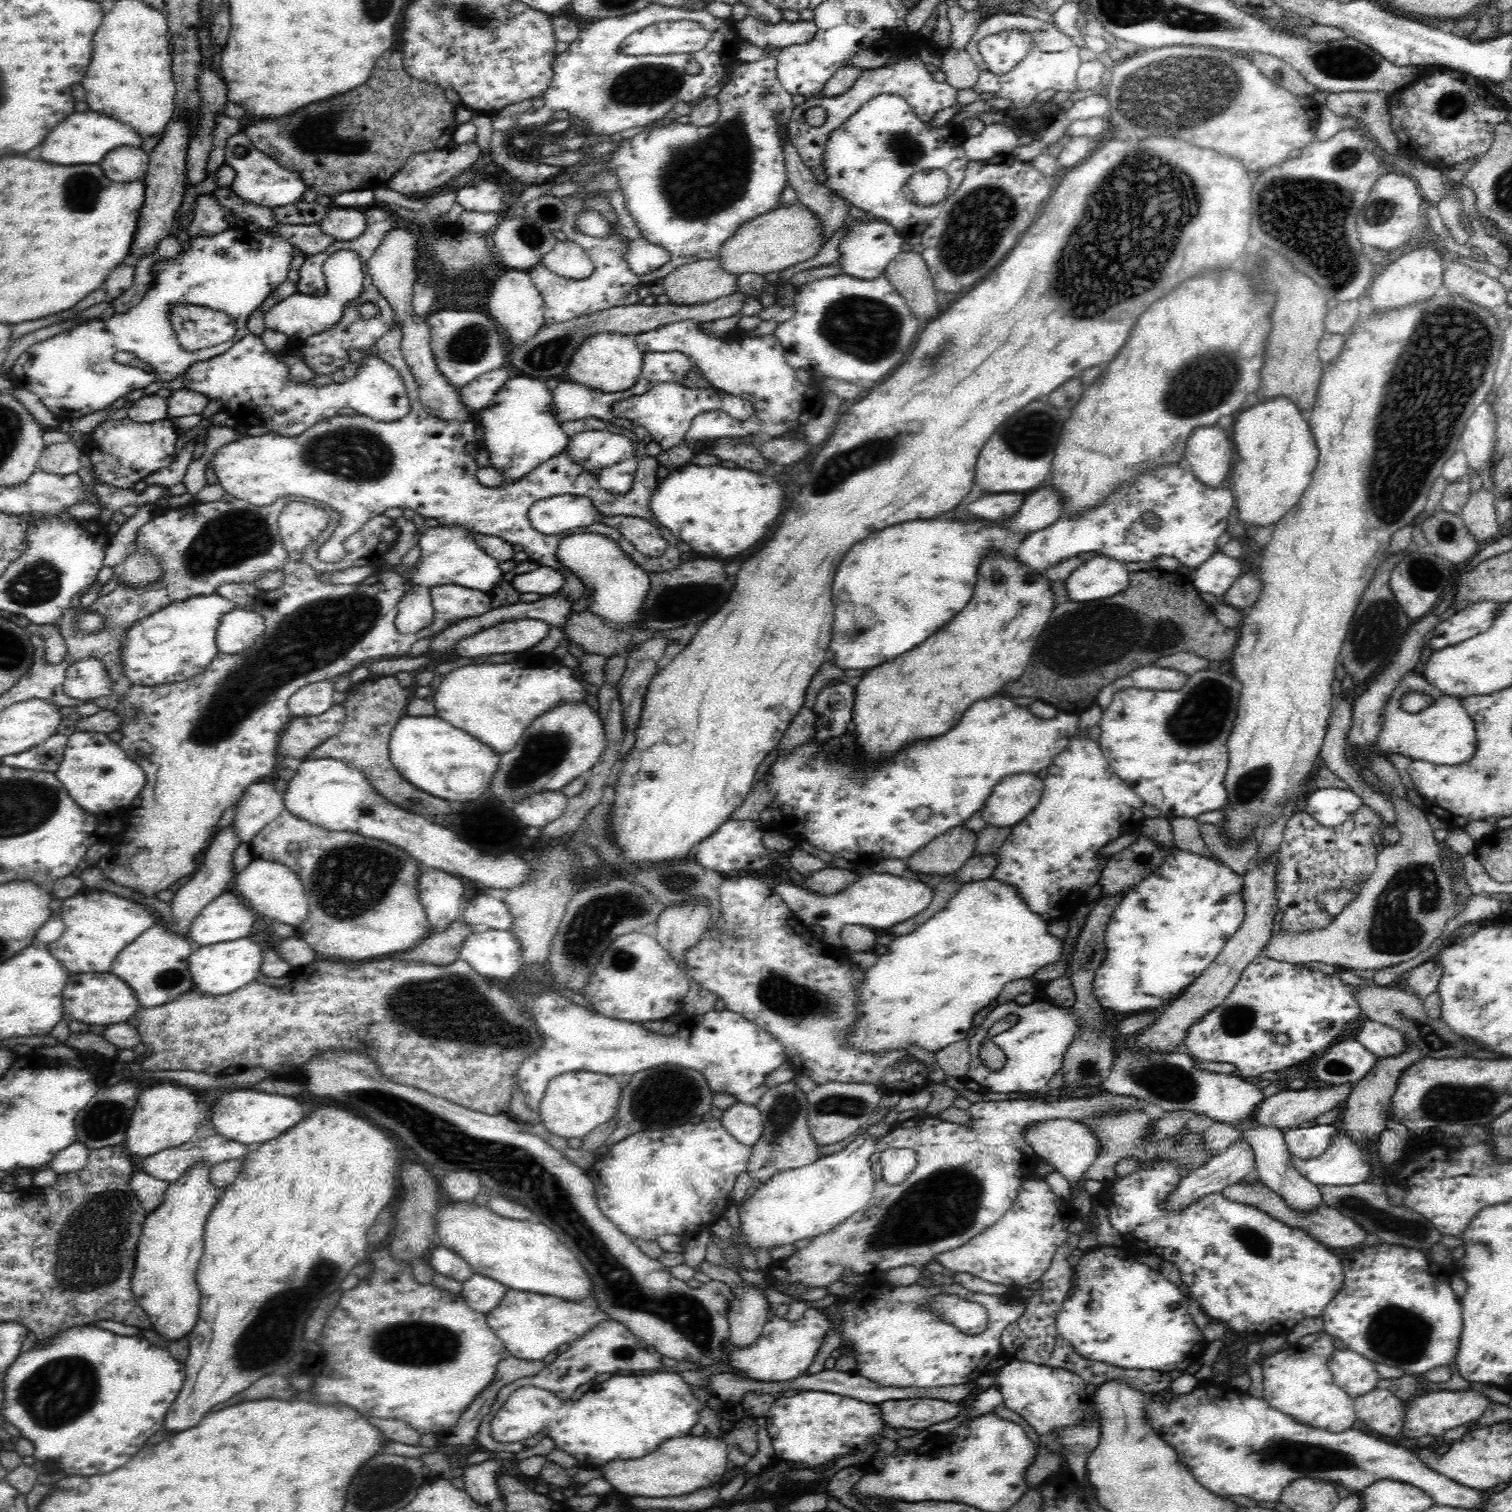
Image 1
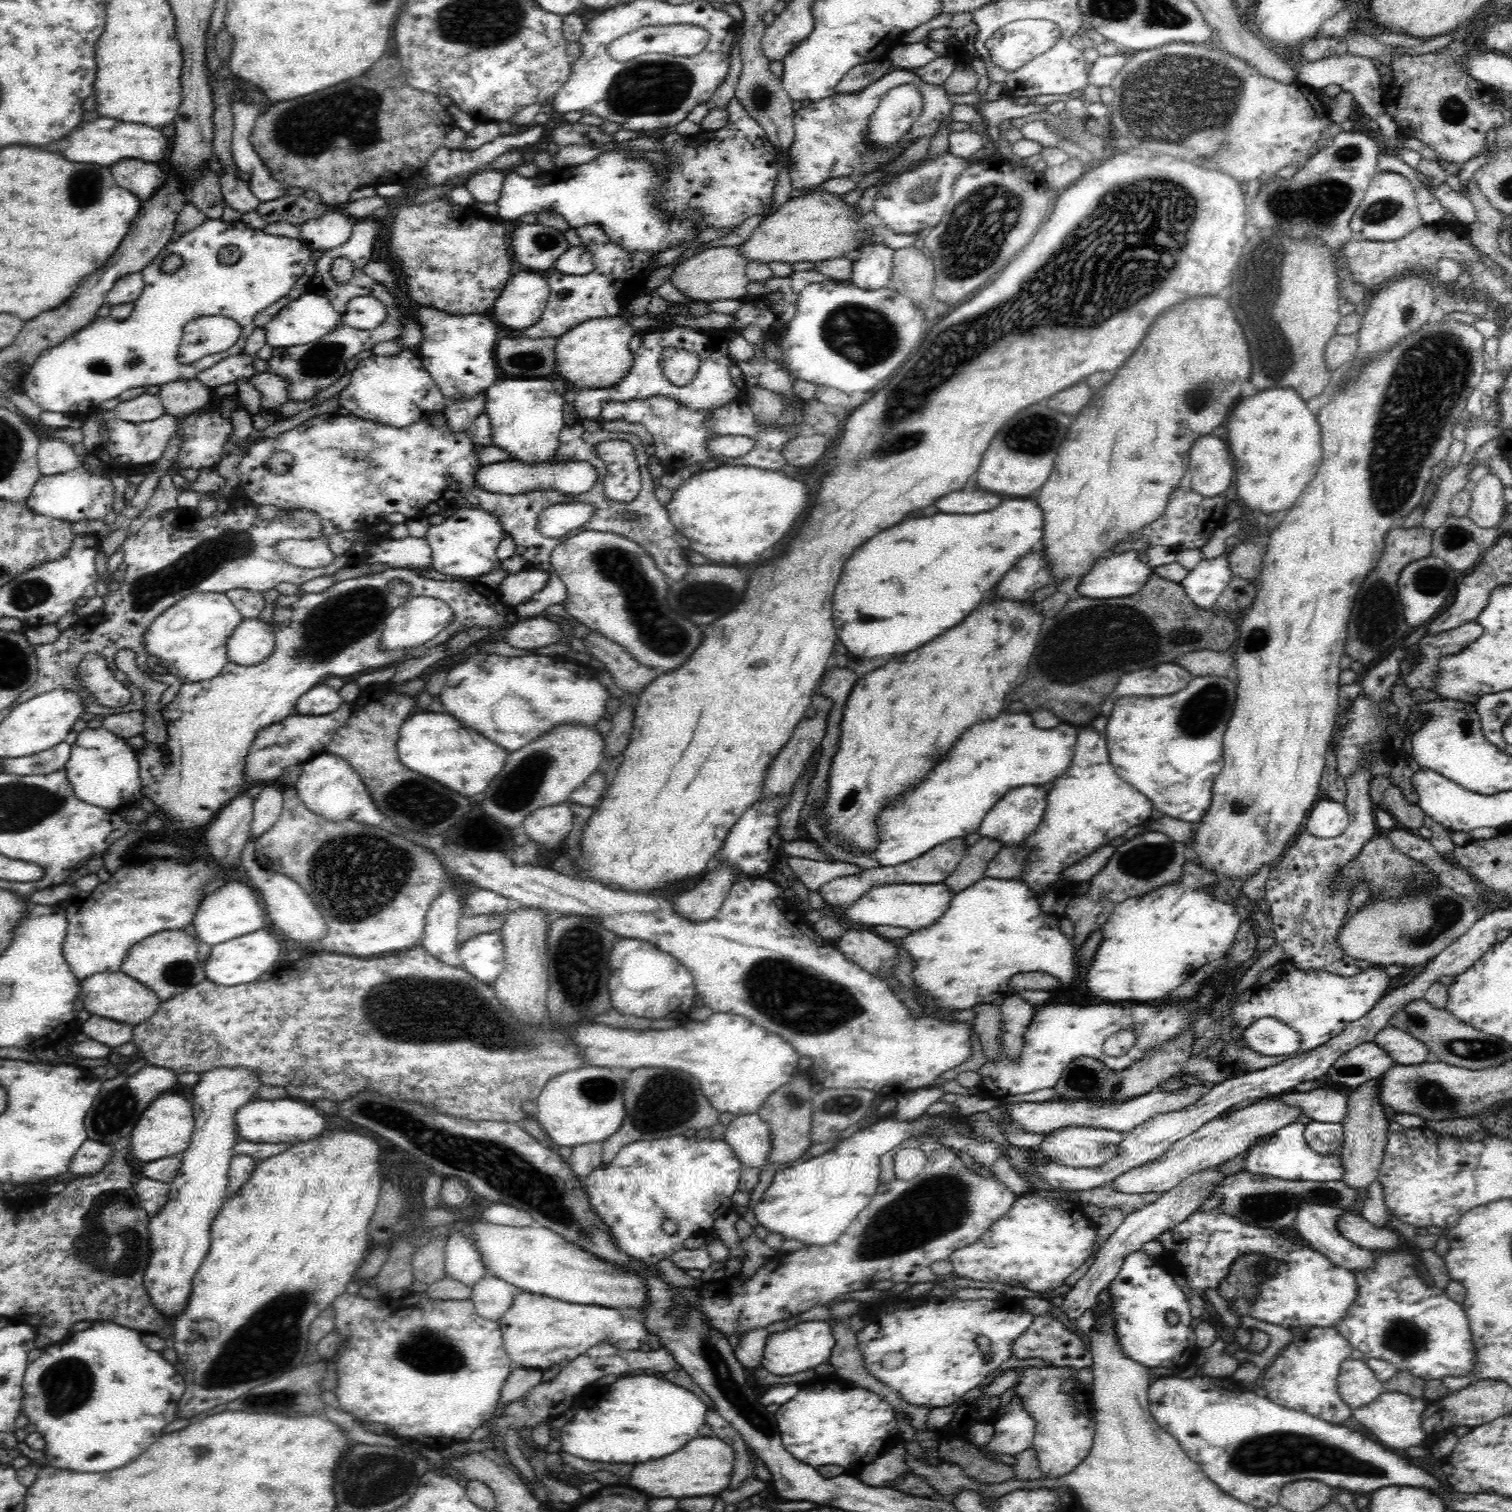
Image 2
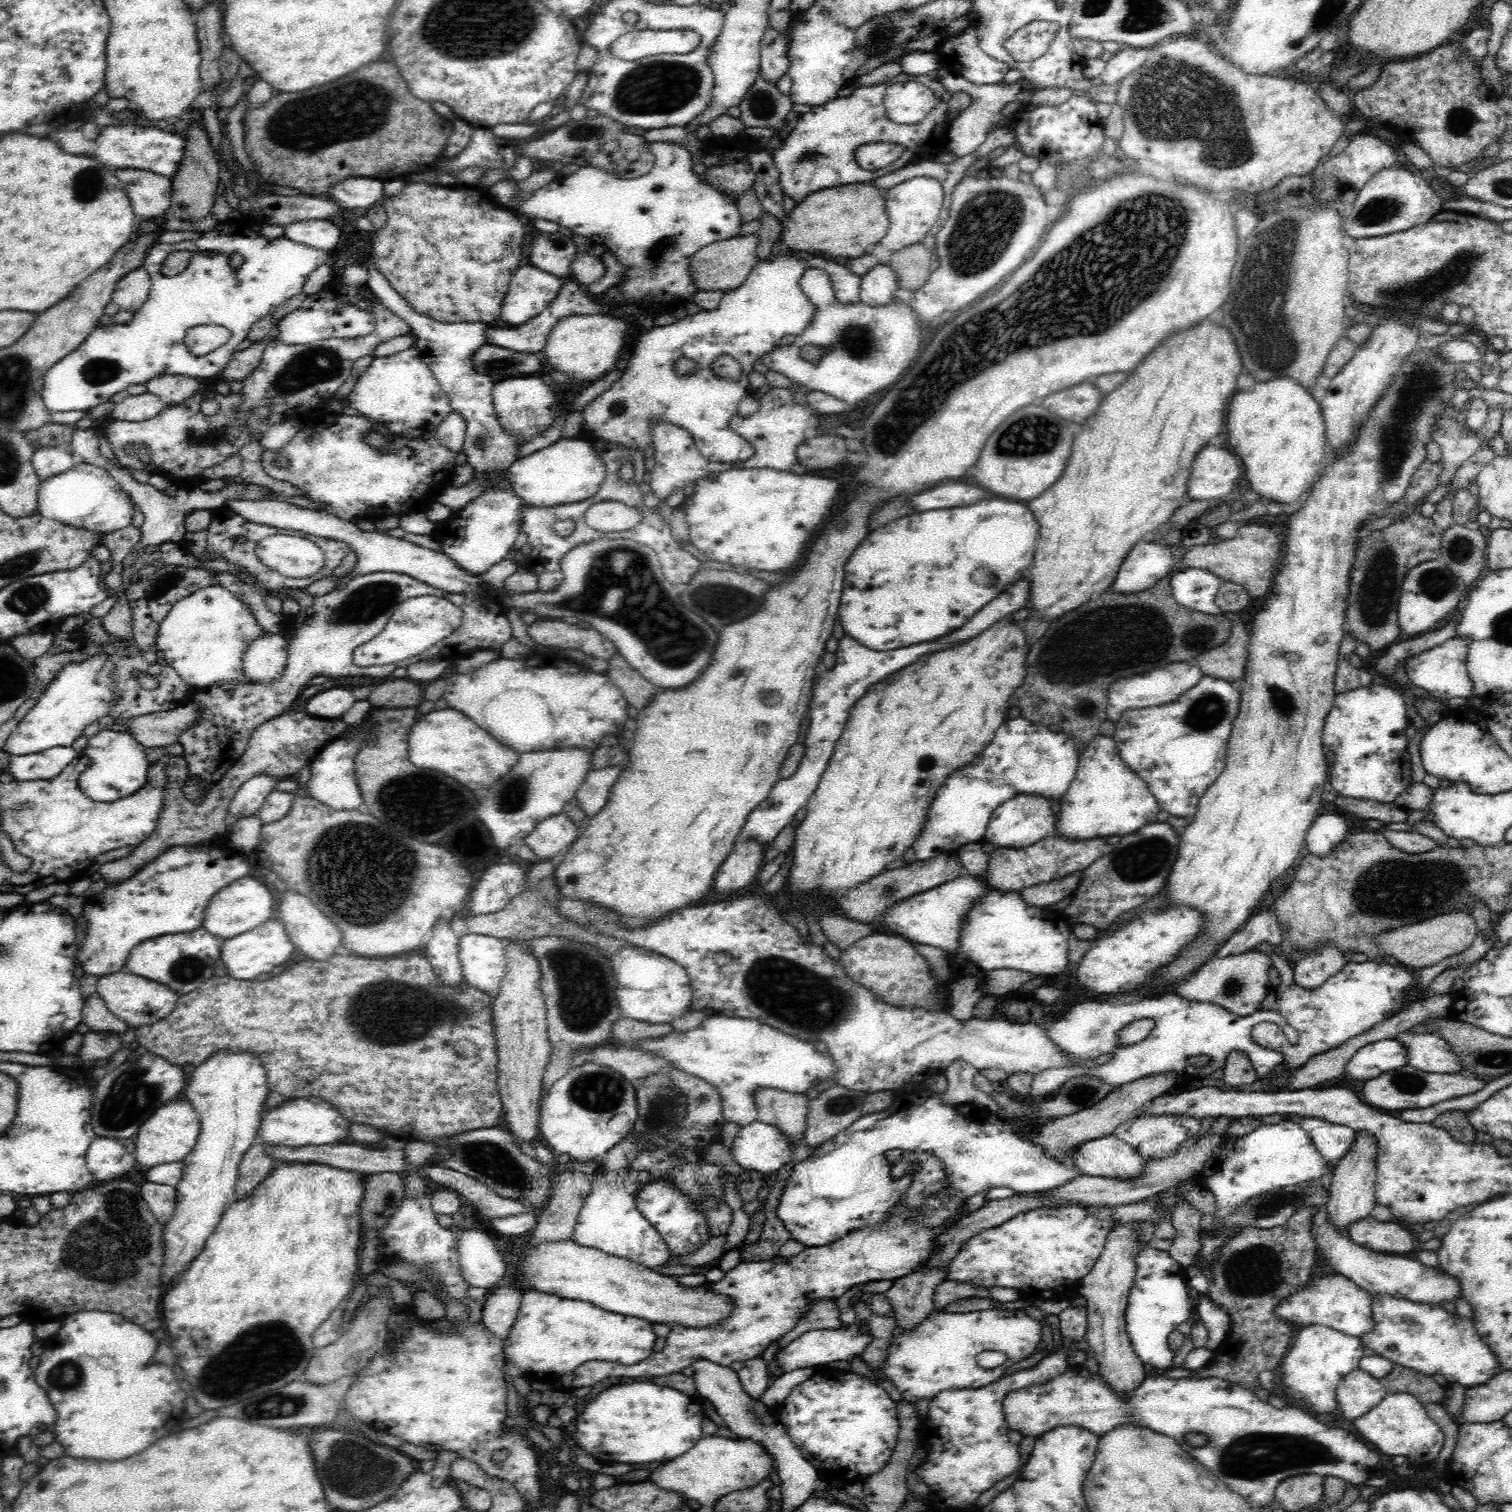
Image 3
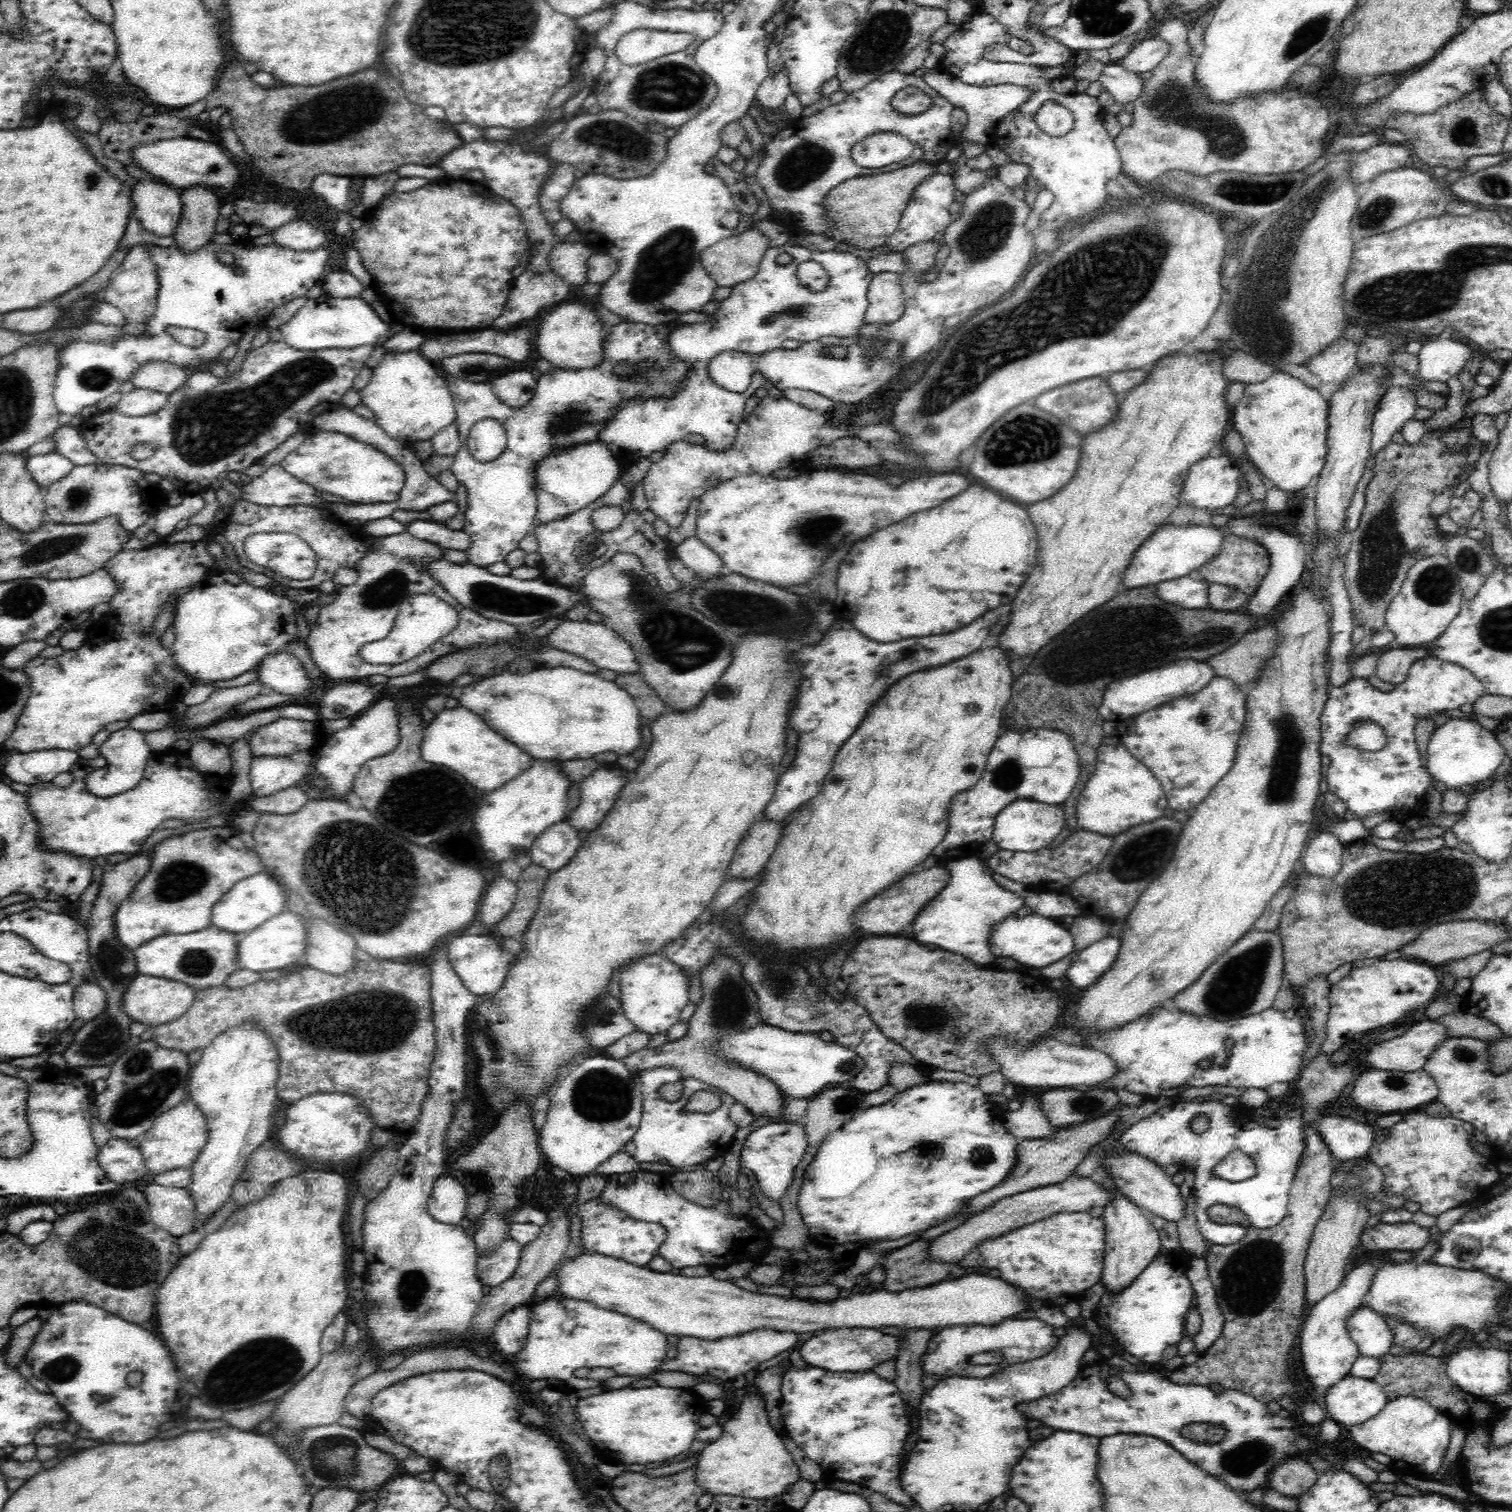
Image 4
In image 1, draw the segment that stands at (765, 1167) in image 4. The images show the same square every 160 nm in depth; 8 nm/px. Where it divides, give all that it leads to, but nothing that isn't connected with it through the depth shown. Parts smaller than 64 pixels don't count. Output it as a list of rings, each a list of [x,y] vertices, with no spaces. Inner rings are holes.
[[[736,1103],[727,1108],[720,1119],[724,1128],[736,1141],[748,1149],[760,1140],[764,1130],[763,1116],[756,1106]]]

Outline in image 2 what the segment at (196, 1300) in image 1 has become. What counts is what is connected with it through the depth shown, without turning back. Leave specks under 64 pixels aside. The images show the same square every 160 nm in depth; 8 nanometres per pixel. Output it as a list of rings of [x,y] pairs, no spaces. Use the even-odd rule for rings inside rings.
[[[219,1067],[199,1073],[198,1082],[192,1088],[191,1107],[195,1118],[194,1132],[188,1148],[179,1156],[180,1172],[176,1180],[169,1184],[168,1204],[149,1220],[151,1253],[149,1253],[149,1263],[143,1276],[143,1283],[152,1304],[164,1317],[176,1316],[186,1308],[186,1300],[192,1290],[192,1278],[209,1251],[211,1224],[230,1197],[227,1191],[229,1166],[236,1155],[233,1151],[234,1147],[240,1139],[235,1114],[239,1108],[258,1098],[260,1085],[258,1075],[250,1071],[250,1068]]]

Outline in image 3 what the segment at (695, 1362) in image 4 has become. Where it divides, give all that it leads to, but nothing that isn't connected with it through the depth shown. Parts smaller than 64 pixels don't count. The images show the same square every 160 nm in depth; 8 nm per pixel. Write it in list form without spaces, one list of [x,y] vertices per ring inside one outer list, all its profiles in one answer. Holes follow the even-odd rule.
[[[904,1151],[902,1158],[891,1168],[891,1178],[901,1178],[906,1173],[912,1173],[912,1181],[902,1204],[893,1210],[884,1226],[856,1230],[842,1240],[826,1246],[806,1247],[798,1255],[789,1258],[778,1254],[764,1262],[741,1261],[722,1280],[710,1284],[713,1292],[731,1296],[735,1302],[731,1315],[718,1328],[671,1328],[666,1337],[666,1348],[636,1366],[596,1360],[586,1362],[576,1370],[572,1388],[592,1386],[608,1376],[650,1378],[662,1374],[678,1374],[690,1368],[698,1359],[724,1367],[730,1367],[733,1362],[745,1363],[757,1359],[770,1344],[776,1344],[779,1338],[794,1328],[798,1318],[810,1311],[810,1304],[814,1300],[838,1298],[854,1284],[864,1284],[868,1280],[892,1281],[918,1270],[922,1262],[932,1254],[934,1236],[946,1230],[946,1227],[942,1229],[936,1226],[958,1214],[965,1204],[956,1197],[944,1197],[940,1191],[946,1188],[946,1177],[942,1161],[932,1153]]]

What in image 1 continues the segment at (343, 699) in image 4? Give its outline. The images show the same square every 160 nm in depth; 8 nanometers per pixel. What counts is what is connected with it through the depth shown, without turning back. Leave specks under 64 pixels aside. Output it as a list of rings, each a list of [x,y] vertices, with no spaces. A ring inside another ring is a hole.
[[[332,680],[304,685],[288,699],[290,712],[297,717],[324,714],[334,704],[334,692]]]

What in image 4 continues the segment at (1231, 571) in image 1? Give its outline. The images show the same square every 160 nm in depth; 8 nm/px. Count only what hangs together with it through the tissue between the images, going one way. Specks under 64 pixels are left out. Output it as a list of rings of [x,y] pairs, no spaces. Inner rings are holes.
[[[1183,576],[1162,584],[1156,584],[1160,600],[1182,608],[1206,608],[1208,606],[1208,582]]]

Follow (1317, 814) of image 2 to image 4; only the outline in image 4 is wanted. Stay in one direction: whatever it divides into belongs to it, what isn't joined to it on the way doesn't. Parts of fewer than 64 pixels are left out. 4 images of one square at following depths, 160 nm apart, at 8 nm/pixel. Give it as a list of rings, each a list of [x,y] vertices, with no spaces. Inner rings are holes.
[[[1330,833],[1313,835],[1308,847],[1301,854],[1304,869],[1316,877],[1336,876],[1342,868],[1343,849],[1342,843]]]

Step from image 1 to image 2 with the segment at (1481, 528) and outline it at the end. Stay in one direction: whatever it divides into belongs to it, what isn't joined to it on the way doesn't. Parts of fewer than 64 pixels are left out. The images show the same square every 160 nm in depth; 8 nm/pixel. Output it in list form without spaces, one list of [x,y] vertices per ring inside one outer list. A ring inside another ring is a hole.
[[[1489,472],[1472,487],[1471,508],[1468,518],[1480,528],[1491,529],[1505,517],[1507,502],[1504,499],[1506,487],[1497,475]]]

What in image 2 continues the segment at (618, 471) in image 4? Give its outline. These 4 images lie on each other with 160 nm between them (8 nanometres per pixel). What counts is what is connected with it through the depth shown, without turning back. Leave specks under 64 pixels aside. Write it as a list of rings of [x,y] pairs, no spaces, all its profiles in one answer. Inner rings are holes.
[[[555,456],[550,461],[540,463],[524,463],[510,459],[505,462],[483,465],[474,476],[475,486],[486,492],[501,495],[517,495],[534,491],[554,491],[562,495],[576,496],[594,488],[598,478],[597,470],[586,461],[558,461]]]

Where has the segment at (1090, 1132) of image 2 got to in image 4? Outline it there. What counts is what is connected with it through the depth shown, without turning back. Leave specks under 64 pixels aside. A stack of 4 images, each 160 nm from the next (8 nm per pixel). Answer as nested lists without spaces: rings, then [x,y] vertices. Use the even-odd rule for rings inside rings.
[[[1120,1152],[1114,1156],[1102,1158],[1115,1188],[1126,1194],[1132,1203],[1150,1216],[1162,1218],[1163,1221],[1177,1222],[1186,1216],[1186,1201],[1180,1195],[1179,1186],[1167,1175],[1164,1168],[1154,1164],[1149,1158],[1134,1152]]]

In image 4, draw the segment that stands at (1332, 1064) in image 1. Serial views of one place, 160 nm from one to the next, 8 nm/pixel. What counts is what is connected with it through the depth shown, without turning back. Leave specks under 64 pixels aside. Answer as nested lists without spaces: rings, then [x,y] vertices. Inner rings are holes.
[[[1424,1019],[1408,1028],[1404,1034],[1374,1044],[1368,1052],[1366,1060],[1369,1069],[1398,1071],[1398,1072],[1420,1072],[1424,1070],[1428,1057],[1444,1042],[1452,1037],[1449,1030],[1437,1020]]]

